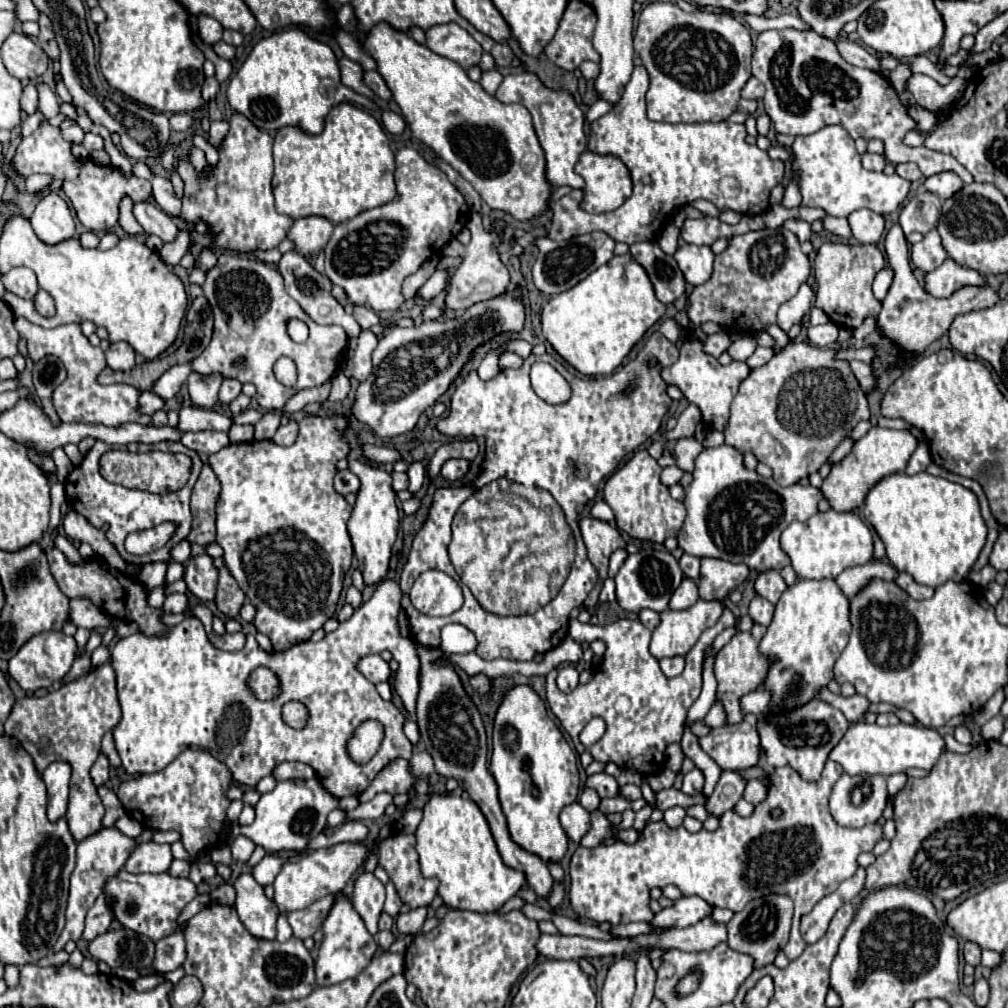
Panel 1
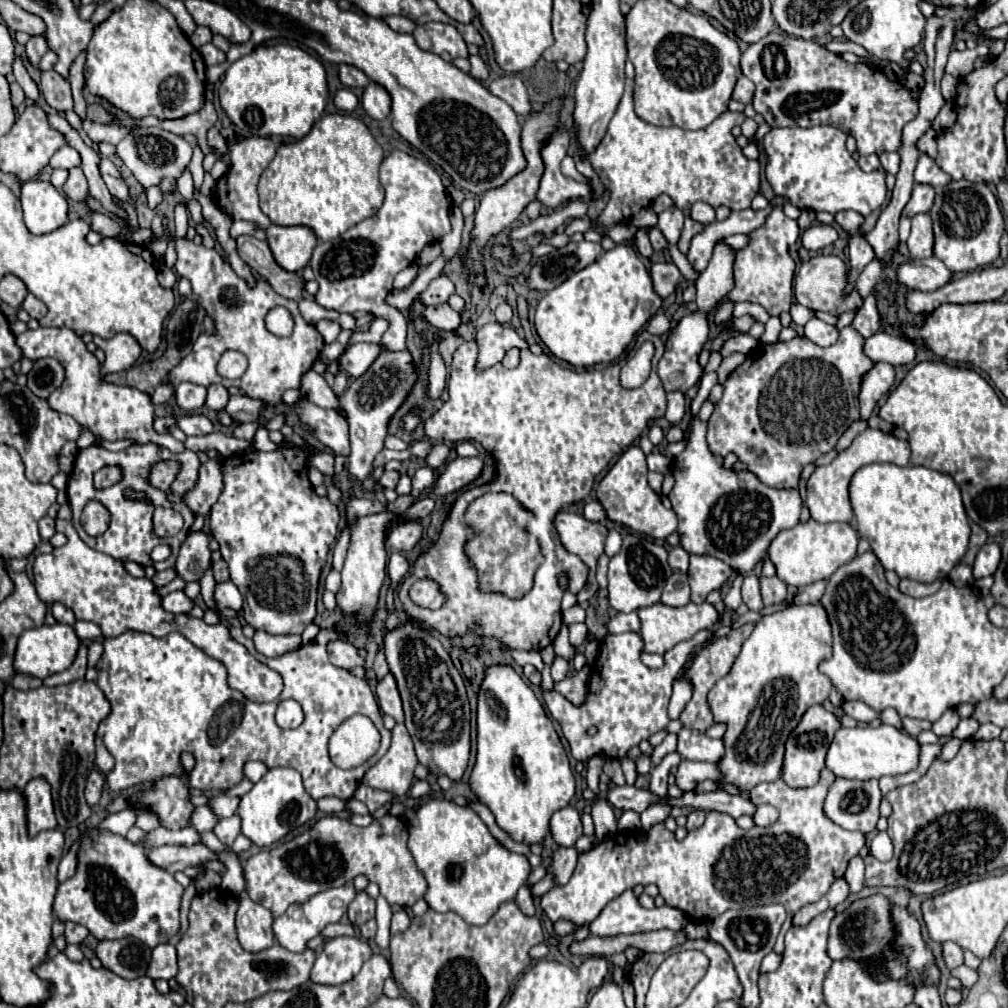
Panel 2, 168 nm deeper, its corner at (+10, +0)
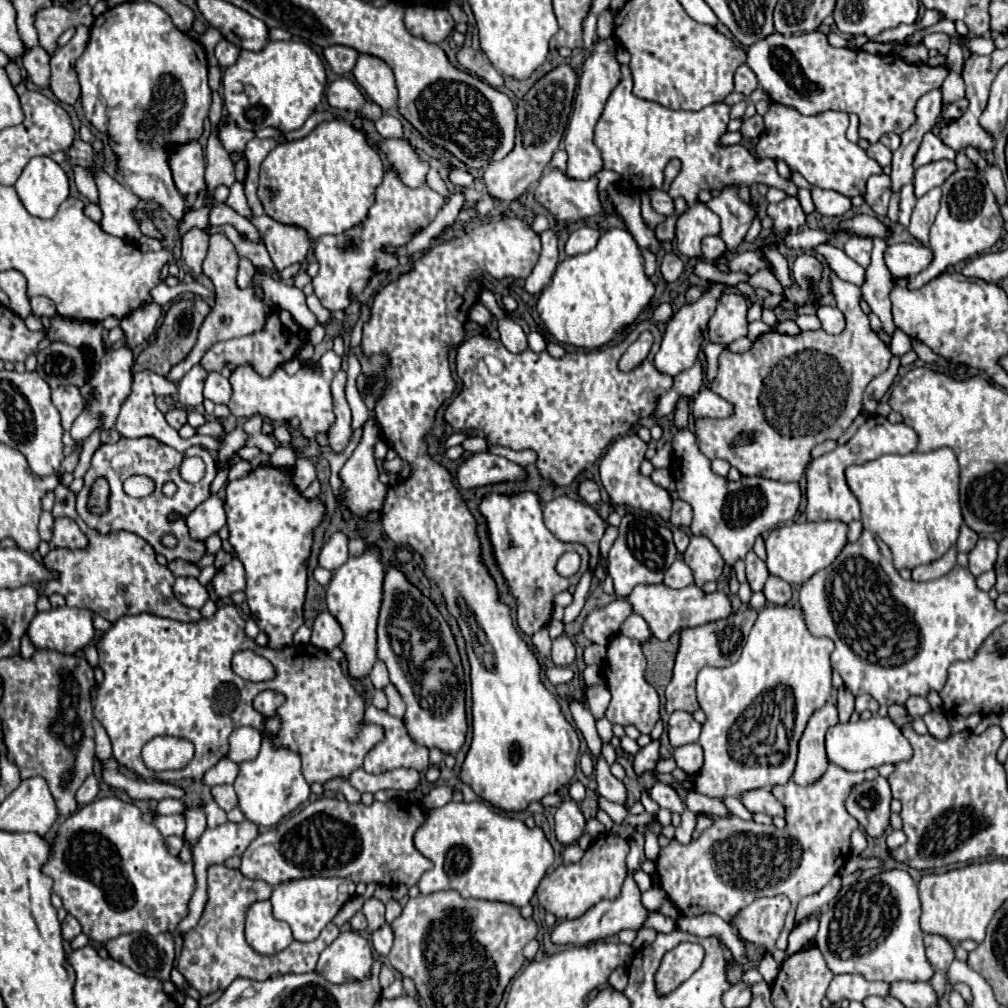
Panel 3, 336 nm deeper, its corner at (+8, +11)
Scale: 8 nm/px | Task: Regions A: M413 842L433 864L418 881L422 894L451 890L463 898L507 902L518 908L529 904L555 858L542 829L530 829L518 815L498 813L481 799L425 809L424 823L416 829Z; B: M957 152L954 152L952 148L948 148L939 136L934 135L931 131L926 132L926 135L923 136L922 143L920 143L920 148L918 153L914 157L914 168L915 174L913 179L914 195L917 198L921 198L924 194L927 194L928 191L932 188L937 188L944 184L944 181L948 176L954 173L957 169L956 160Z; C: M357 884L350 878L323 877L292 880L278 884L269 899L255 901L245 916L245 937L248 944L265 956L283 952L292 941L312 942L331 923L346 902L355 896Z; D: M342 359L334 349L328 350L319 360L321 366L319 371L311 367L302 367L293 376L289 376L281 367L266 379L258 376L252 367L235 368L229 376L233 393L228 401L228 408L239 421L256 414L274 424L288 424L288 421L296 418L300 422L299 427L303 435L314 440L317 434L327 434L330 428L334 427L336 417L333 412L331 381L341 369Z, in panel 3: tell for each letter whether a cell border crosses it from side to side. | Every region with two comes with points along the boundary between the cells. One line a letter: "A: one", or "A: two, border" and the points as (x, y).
A: one
B: two, border (953, 162), (948, 159), (939, 159), (920, 165), (915, 169)
C: two, border (269, 898), (273, 915), (289, 927), (294, 940)
D: one

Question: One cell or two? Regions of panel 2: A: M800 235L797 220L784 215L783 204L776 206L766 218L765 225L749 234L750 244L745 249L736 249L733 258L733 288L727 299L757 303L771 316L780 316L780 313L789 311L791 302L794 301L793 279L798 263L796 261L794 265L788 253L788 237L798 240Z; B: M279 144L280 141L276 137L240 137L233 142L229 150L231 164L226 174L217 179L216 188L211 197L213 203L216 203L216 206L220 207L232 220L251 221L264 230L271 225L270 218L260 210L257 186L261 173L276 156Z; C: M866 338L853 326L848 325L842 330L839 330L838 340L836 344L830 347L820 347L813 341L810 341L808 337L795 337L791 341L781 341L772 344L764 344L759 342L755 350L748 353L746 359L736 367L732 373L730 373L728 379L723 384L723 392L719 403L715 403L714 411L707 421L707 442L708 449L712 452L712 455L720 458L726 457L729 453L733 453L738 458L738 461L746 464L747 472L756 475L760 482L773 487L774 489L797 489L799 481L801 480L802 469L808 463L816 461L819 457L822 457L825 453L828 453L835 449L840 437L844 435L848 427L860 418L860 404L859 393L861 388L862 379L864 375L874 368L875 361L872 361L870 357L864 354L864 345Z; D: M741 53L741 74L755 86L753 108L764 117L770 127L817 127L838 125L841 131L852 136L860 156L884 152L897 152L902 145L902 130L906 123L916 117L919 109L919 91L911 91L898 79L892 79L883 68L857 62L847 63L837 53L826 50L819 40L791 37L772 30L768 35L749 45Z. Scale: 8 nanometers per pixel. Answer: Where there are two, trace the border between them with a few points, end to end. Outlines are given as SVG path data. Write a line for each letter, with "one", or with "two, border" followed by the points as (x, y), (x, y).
A: one
B: one
C: one
D: one

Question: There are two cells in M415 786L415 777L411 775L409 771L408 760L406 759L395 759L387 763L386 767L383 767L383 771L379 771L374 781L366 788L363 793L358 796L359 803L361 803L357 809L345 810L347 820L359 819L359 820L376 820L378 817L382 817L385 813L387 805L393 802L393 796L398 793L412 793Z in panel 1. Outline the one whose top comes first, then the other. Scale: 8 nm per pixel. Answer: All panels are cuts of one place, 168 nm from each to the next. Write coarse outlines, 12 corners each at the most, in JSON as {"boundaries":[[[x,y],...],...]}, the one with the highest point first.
{"boundaries":[[[395,759],[358,796],[366,803],[381,792],[412,793],[408,760]],[[378,793],[354,810],[347,820],[376,820],[393,802],[393,795]]]}

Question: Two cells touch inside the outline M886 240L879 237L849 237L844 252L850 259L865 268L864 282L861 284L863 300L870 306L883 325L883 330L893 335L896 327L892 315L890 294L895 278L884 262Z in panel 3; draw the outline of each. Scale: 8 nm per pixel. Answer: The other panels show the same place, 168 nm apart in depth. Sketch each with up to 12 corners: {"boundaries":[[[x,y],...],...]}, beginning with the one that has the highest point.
{"boundaries":[[[849,237],[843,249],[866,269],[871,261],[871,237]],[[871,237],[863,300],[893,335],[890,294],[895,278],[884,262],[886,240]]]}

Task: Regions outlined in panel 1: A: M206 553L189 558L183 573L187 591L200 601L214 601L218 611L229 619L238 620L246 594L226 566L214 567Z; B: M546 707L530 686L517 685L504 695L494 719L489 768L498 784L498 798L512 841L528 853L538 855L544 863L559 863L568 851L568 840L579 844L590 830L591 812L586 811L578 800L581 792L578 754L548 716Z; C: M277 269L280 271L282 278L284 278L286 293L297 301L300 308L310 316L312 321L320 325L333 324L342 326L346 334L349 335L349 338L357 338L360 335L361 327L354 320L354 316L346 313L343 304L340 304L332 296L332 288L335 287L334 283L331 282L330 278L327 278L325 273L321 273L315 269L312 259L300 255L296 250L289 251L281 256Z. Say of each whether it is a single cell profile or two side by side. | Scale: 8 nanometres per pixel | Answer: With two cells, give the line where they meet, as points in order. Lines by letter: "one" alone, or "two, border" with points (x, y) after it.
A: two, border (219, 570), (216, 585), (213, 600)
B: two, border (577, 800), (566, 804), (558, 816), (559, 823), (569, 838)
C: one

